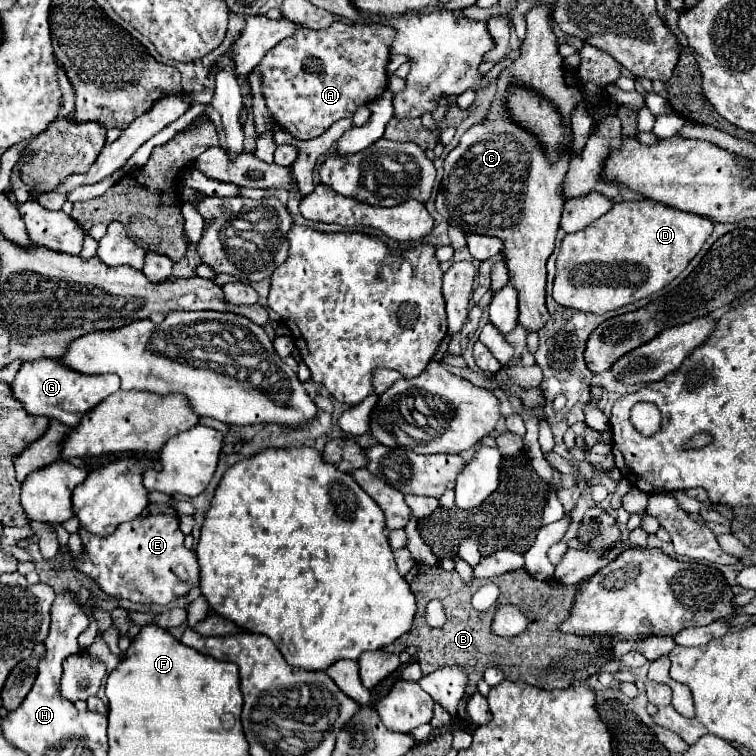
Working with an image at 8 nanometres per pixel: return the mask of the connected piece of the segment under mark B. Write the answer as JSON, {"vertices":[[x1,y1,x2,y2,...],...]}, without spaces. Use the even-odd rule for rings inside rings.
{"vertices":[[415,565,407,575,405,575,405,581,409,583,415,599,417,599,417,617,415,617,415,625,411,627,409,633,405,633,403,637,399,637,397,641,393,641,391,645,383,647,385,651,389,653,401,653,405,647,413,645,417,647,417,655,415,655,415,661,421,665,421,671,427,675,431,671,437,671,441,667,463,667,465,669,465,675,467,675,467,691,465,691,465,697,463,697,463,703,469,701,469,697,477,691,477,681,483,679,483,673,485,669,489,667,499,667,505,677,509,681,515,681,515,683,527,683,527,685,533,685,533,687,545,687,545,689,563,689,563,687,569,687,573,685,575,681,583,681,583,677,589,677,589,675,595,675,599,673,599,669,603,665,607,665,609,661,613,661,613,653,611,653,611,647,613,647,613,639,589,639,589,637,577,637,577,635,567,635,567,633,561,633,559,631,559,623,563,623,569,615,571,615,571,607,575,603,575,593,579,593,579,587,585,583,577,583,577,585,563,585,561,581,557,579,545,579,545,581,539,581,535,577,531,577,527,573,527,569,515,569,515,571,509,571,509,573,503,573,499,577,493,577,491,581,495,581,495,585,501,589,501,595,497,599,497,605,501,603,515,603,523,609,523,613,527,615,529,619,529,629,527,633,521,633,519,637,497,637,491,633,491,621,493,621,493,611,495,607,491,607,489,611,475,611,473,605,471,605,471,597,477,593,477,589,483,585,481,579,473,579,471,583,465,583,459,573,455,571,445,571,443,567,439,565,433,565,433,567,427,567,427,565],[431,599,437,599,443,603,443,609,445,609,445,615,447,615,447,621,443,627,435,629,435,627,429,627,425,621,423,621,423,611,425,611,425,605,431,601]]}

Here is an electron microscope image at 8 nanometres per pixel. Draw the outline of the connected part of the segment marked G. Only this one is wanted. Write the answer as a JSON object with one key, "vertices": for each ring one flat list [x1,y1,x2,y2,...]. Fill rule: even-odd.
{"vertices":[[39,359,31,363,23,363,17,371,11,393,15,399,19,399,29,415,45,415,53,417,67,427,75,427,79,419,99,405,103,399,119,391,119,377,115,375,83,375,79,371,69,369,59,359]]}

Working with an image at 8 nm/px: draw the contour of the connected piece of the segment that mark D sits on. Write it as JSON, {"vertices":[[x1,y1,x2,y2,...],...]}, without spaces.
{"vertices":[[643,199,643,201,621,201,611,207,605,215,589,223,585,229,567,233,561,241,561,249,557,255,557,275,553,285,555,303,571,309,579,309,585,313,607,313,619,309,637,299,649,297,669,285,699,253,703,243,713,231,713,223,707,217,687,213,675,207,667,207,659,201]]}

